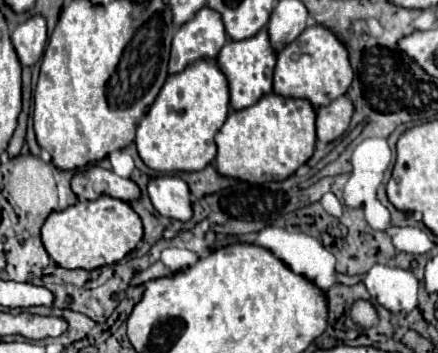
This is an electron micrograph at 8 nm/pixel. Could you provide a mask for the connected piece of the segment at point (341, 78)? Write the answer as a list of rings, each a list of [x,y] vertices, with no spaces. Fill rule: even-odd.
[[[321,25],[307,27],[293,43],[277,53],[275,73],[273,73],[273,93],[281,97],[307,99],[315,109],[329,105],[333,99],[347,93],[353,81],[353,71],[349,67],[349,55],[345,45]]]

